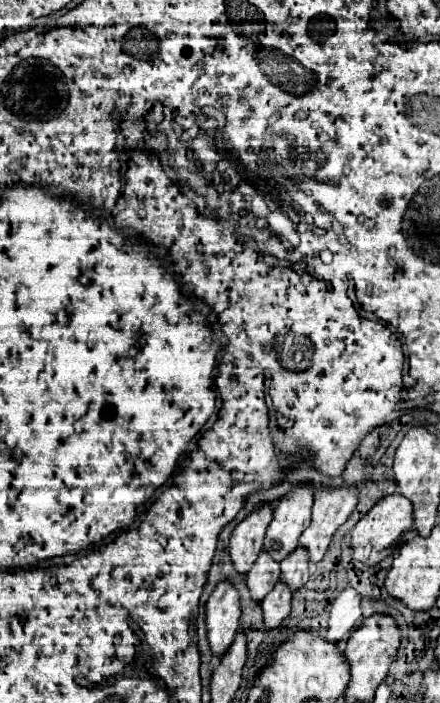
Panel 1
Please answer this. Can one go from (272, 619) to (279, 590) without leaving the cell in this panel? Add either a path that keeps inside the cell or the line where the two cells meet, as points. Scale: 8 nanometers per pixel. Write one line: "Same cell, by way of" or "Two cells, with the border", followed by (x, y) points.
Same cell, by way of (270, 607)

